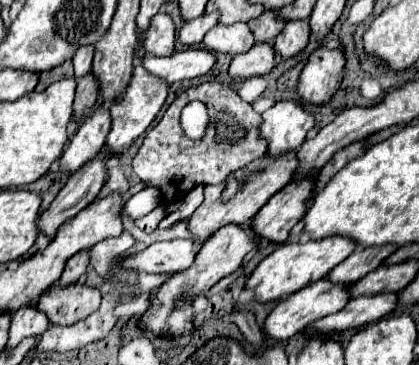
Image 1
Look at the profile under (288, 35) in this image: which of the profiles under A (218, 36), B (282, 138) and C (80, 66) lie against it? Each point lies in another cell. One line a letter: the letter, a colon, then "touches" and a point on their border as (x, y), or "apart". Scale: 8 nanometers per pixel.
A: apart
B: apart
C: apart

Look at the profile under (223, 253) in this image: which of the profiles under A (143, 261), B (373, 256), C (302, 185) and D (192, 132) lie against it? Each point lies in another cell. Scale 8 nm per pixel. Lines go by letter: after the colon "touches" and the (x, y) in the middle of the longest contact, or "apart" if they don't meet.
A: touches (185, 269)
B: apart
C: touches (253, 232)
D: apart

